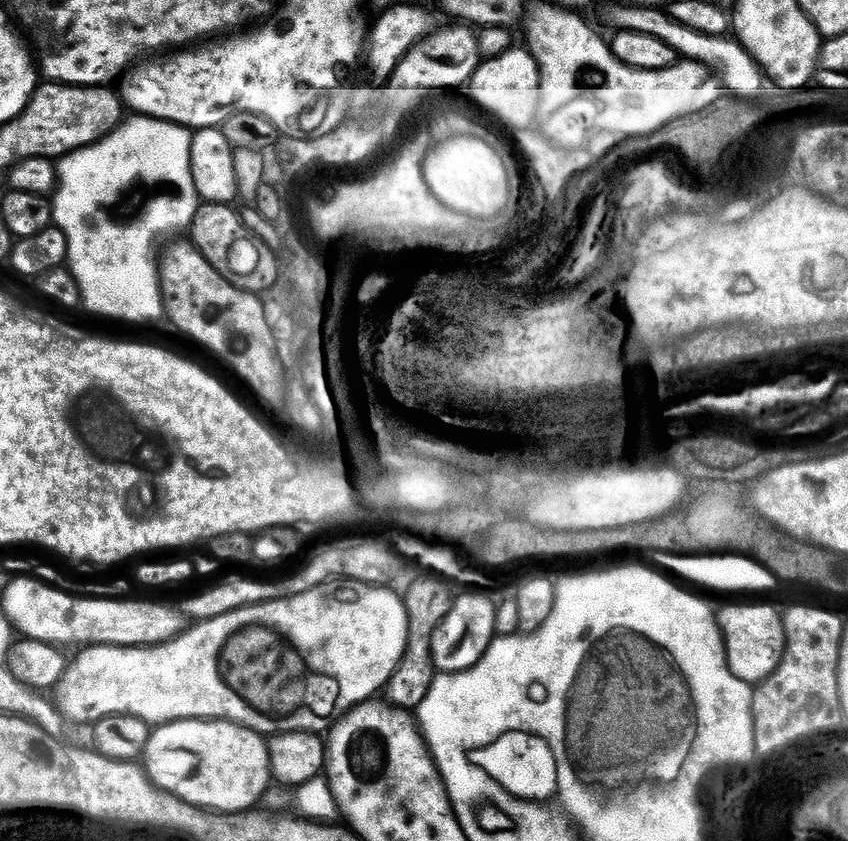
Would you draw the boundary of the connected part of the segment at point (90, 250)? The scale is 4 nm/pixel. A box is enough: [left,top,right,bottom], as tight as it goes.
[54,115,201,294]

